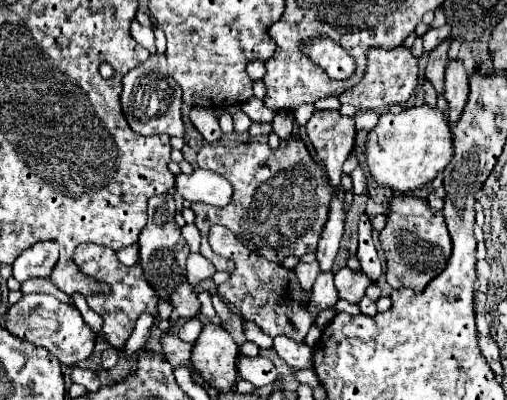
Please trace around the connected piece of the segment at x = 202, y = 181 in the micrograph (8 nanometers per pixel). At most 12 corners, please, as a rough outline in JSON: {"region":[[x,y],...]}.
{"region":[[206,169],[176,177],[178,193],[192,203],[226,207],[232,185]]}

